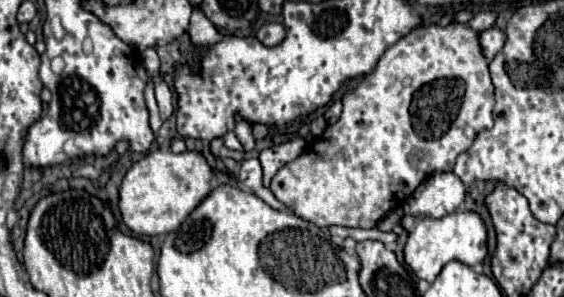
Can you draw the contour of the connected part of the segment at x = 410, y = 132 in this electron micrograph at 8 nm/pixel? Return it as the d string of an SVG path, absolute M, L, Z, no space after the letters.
M451 23L447 27L437 27L437 25L429 25L429 27L419 27L413 29L409 35L401 37L393 47L389 47L383 57L379 59L375 71L371 71L369 75L363 77L363 81L353 89L347 91L343 95L343 113L339 117L339 121L335 125L329 125L325 129L325 133L321 137L317 137L313 141L313 145L307 147L305 155L297 157L295 161L283 165L273 181L271 181L271 191L273 195L283 201L289 209L293 209L293 213L297 213L299 217L317 223L319 227L329 227L329 225L345 225L345 227L375 227L395 205L403 203L415 189L417 185L427 179L433 173L443 173L443 171L451 171L453 163L457 159L459 153L467 151L477 135L477 131L491 127L493 119L491 119L491 109L493 109L493 83L489 77L489 69L487 69L487 59L481 55L481 47L477 43L477 33L471 31L467 25L459 25L459 23Z

